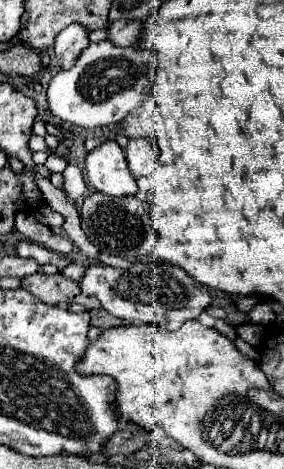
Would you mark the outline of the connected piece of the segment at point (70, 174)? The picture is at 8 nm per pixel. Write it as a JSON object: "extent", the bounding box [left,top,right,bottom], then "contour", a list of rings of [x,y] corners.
{"extent":[62,164,86,202],"contour":[[[70,164],[70,166],[66,166],[66,170],[62,174],[64,174],[64,192],[66,192],[66,198],[70,202],[76,202],[86,192],[86,184],[82,180],[82,172],[76,166]]]}

